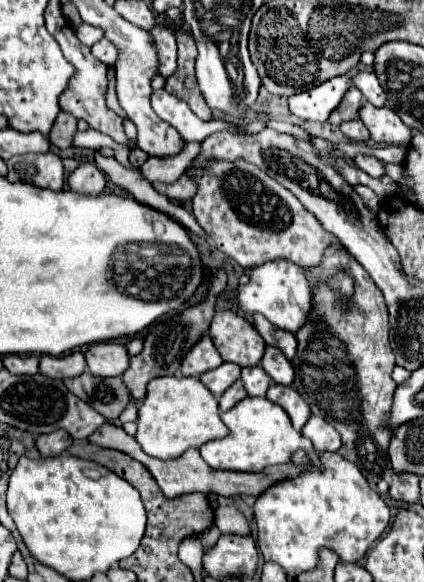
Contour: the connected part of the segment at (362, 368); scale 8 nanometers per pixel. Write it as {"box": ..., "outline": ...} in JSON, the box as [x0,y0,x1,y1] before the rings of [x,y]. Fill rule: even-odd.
{"box":[293,246,397,484],"outline":[[[337,246],[327,248],[325,258],[339,258],[335,266],[315,266],[307,270],[311,280],[325,280],[337,270],[345,268],[355,280],[355,296],[351,310],[341,314],[335,308],[337,296],[319,286],[313,296],[313,312],[309,322],[297,332],[297,356],[293,358],[295,382],[293,386],[305,398],[311,414],[325,418],[339,434],[343,446],[339,454],[353,462],[371,484],[377,484],[389,468],[389,440],[393,428],[389,426],[389,410],[393,404],[393,390],[397,384],[391,378],[395,368],[395,354],[389,346],[389,312],[381,290],[365,274],[359,262],[351,262],[351,256]]]}

